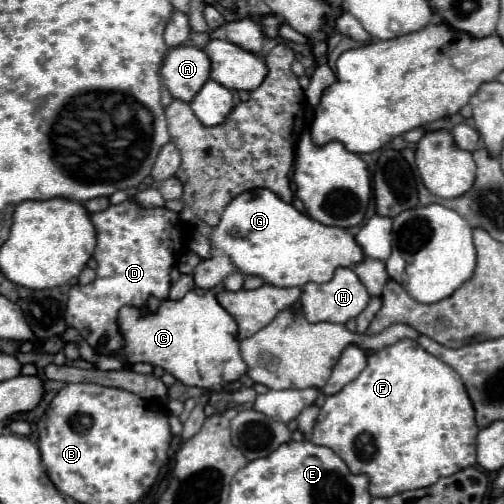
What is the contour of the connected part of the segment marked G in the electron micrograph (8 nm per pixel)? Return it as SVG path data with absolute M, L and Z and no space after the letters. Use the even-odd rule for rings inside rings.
M259 188L253 192L243 192L235 200L231 200L229 208L225 208L221 220L217 226L209 228L207 224L197 226L201 234L205 234L211 240L211 252L215 256L229 256L233 266L245 274L245 276L261 276L267 284L273 286L305 286L307 282L325 282L333 278L333 272L339 266L353 266L363 260L363 250L355 242L353 234L349 234L343 228L323 226L321 222L301 214L291 204L283 202L279 196L275 196L271 190Z

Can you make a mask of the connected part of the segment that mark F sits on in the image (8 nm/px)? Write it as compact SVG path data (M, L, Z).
M403 338L383 350L371 352L357 380L347 384L341 392L327 396L319 410L311 442L337 452L353 474L367 474L371 478L371 498L389 498L407 490L427 488L441 476L451 476L461 468L475 466L477 432L475 410L459 374L437 356L425 352L415 340Z

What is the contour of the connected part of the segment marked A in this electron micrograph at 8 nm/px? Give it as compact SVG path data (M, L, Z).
M177 46L167 52L159 74L163 76L163 84L173 98L191 102L209 80L209 58L199 48Z

